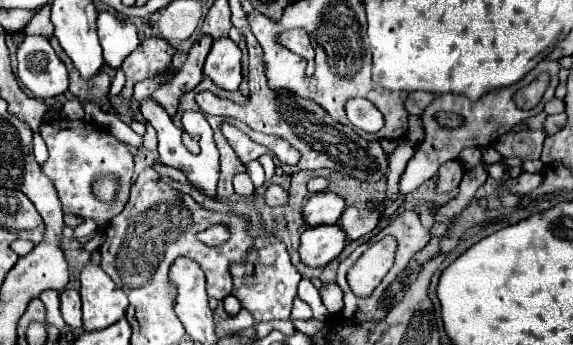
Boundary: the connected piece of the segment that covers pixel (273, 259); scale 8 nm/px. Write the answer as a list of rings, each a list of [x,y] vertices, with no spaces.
[[[258,235],[254,247],[248,251],[248,261],[244,265],[232,265],[230,273],[234,277],[232,295],[236,295],[244,309],[252,313],[256,321],[288,319],[292,303],[296,299],[296,287],[302,275],[292,267],[286,253],[286,245],[274,235]]]

